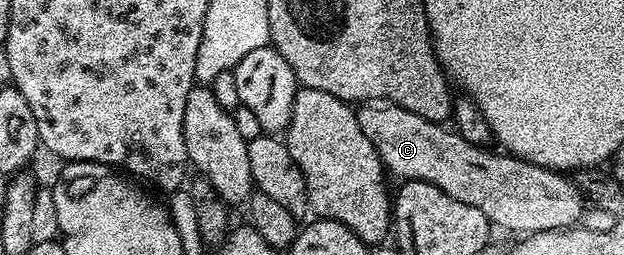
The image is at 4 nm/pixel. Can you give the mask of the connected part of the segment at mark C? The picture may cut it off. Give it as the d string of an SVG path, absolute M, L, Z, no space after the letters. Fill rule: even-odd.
M389 100L366 101L360 105L356 113L360 128L375 146L382 167L390 175L393 173L402 181L431 182L432 185L439 186L445 194L450 194L451 198L458 198L459 202L475 206L494 227L499 226L505 230L521 232L520 234L530 234L568 229L582 219L585 212L584 196L578 190L576 183L564 173L529 163L503 152L493 154L489 152L490 149L467 142L454 129L405 110Z

